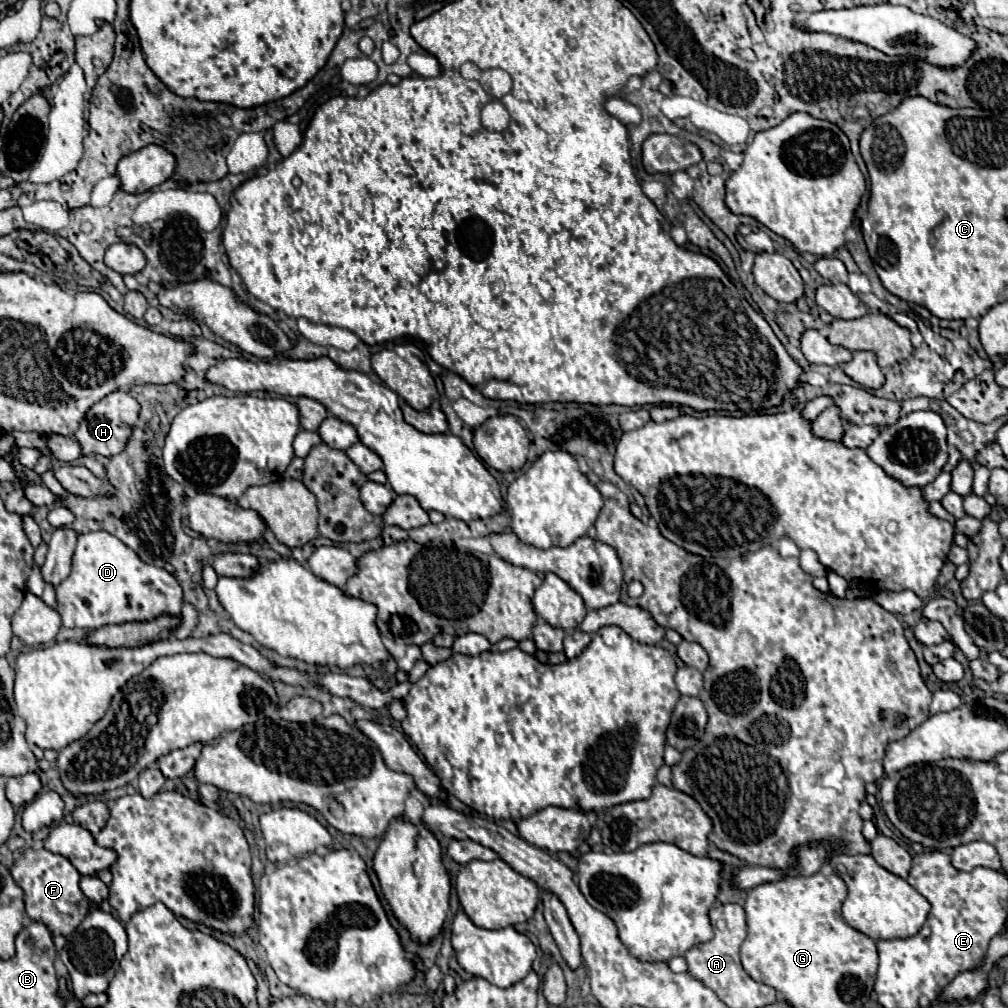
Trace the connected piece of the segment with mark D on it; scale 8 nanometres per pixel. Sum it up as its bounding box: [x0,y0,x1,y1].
[56,531,184,629]

